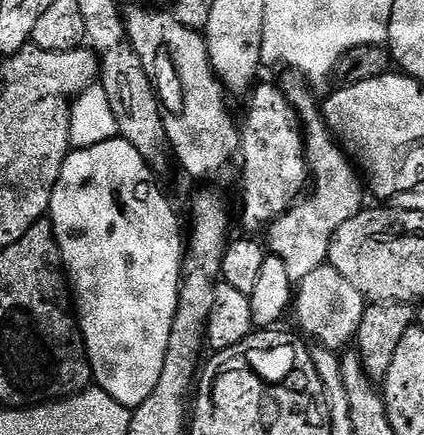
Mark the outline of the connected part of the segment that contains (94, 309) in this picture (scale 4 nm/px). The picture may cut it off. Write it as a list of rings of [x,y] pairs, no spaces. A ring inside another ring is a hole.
[[[121,139],[105,141],[87,149],[75,148],[62,165],[60,179],[52,191],[48,220],[54,228],[54,237],[58,241],[58,250],[62,256],[62,268],[66,274],[69,288],[72,290],[72,305],[78,318],[78,329],[88,351],[92,381],[97,388],[104,390],[116,403],[131,411],[138,408],[160,380],[160,371],[164,371],[164,355],[168,351],[168,339],[172,335],[172,323],[178,306],[178,287],[182,279],[182,263],[184,260],[184,229],[178,226],[178,217],[170,206],[168,198],[162,194],[162,189],[157,185],[156,174],[145,159],[132,147],[132,143]]]

